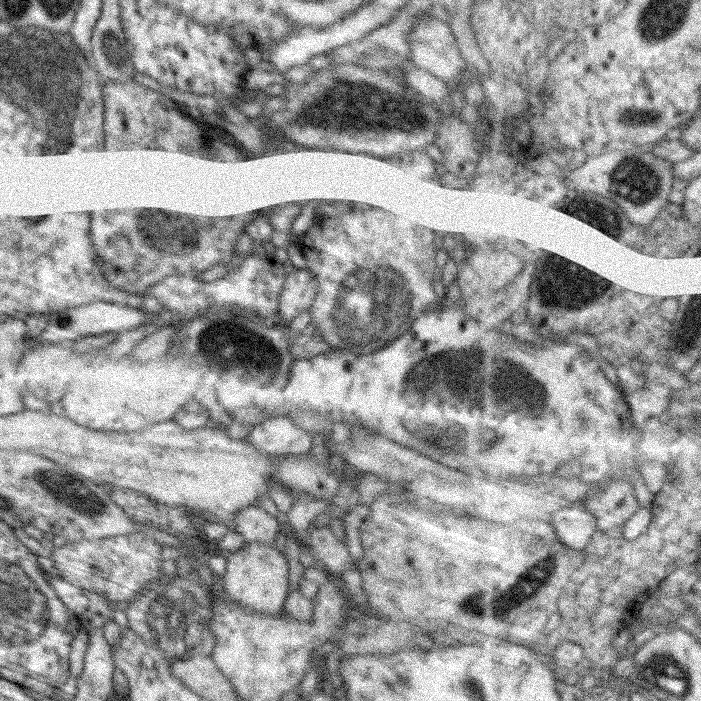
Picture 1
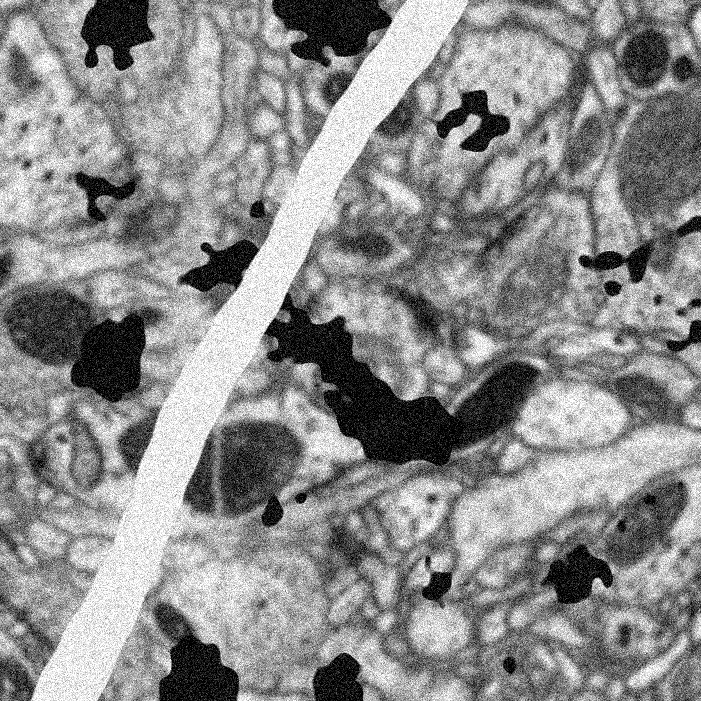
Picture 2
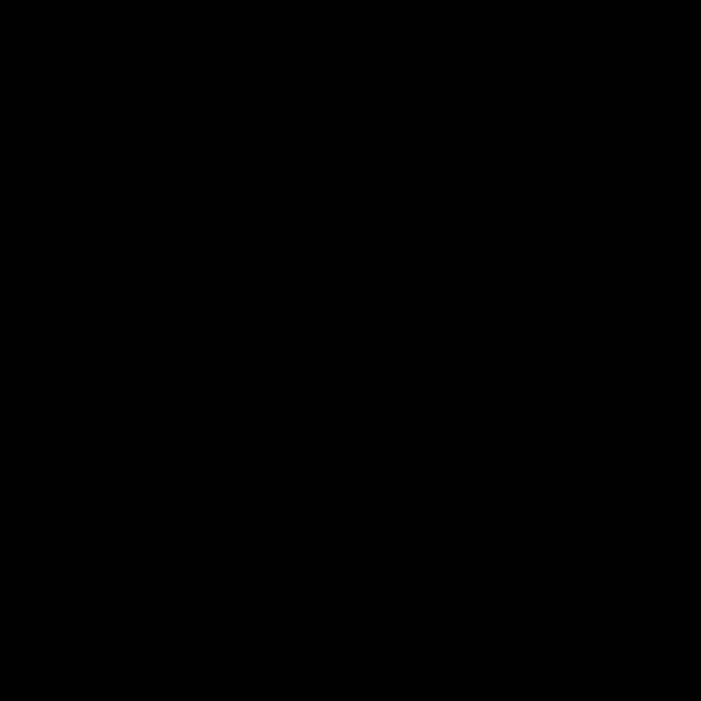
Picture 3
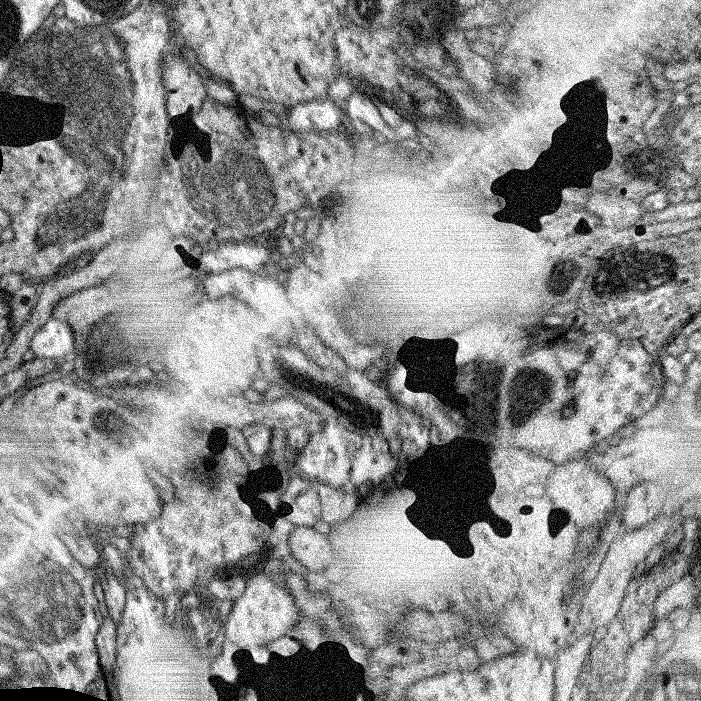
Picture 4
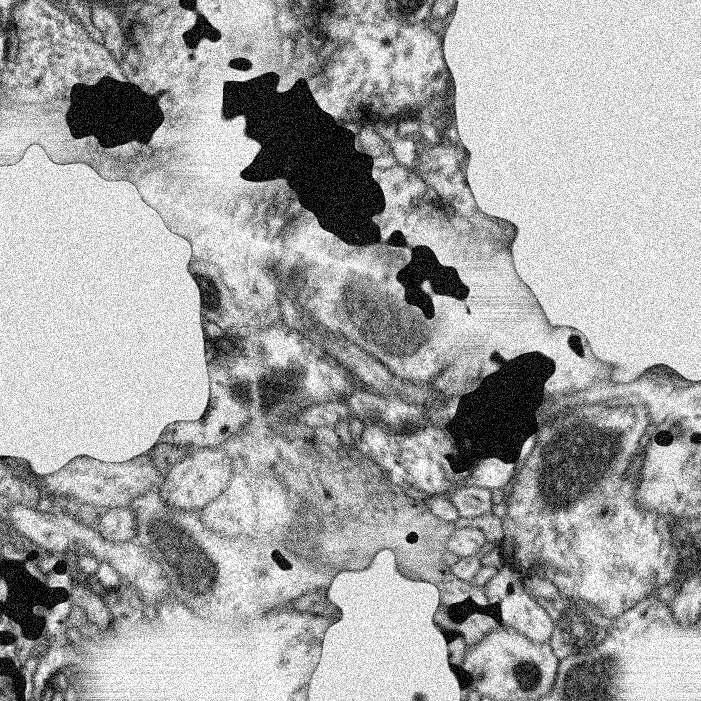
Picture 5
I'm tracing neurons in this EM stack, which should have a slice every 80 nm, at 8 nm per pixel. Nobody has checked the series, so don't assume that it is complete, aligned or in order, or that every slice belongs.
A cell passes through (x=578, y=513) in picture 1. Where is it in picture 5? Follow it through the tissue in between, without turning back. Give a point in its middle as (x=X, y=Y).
(x=201, y=476)

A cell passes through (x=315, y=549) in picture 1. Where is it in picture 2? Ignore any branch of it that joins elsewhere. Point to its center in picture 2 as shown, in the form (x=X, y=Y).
(x=344, y=606)

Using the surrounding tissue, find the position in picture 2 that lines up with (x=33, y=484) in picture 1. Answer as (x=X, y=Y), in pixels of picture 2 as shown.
(x=678, y=518)

